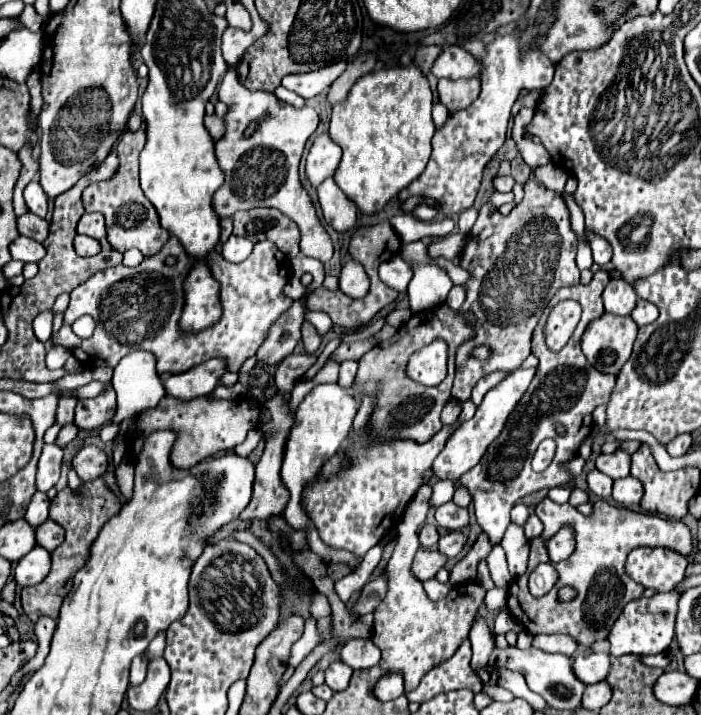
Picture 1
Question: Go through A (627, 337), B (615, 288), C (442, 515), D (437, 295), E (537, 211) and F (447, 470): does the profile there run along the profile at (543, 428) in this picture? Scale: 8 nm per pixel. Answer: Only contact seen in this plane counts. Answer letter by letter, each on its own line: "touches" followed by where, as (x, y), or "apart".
A: touches (584, 354)
B: touches (602, 294)
C: touches (444, 503)
D: apart
E: touches (544, 309)
F: touches (497, 435)

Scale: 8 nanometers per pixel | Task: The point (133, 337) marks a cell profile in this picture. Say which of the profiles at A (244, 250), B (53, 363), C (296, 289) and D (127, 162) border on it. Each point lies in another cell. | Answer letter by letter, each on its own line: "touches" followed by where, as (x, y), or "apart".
A: touches (238, 262)
B: touches (64, 347)
C: touches (283, 290)
D: touches (160, 248)

